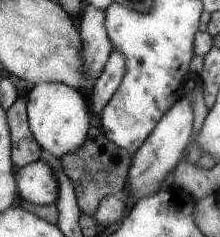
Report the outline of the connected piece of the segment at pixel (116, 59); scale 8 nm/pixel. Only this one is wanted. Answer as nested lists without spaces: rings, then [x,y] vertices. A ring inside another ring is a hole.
[[[113,48],[102,74],[95,82],[94,90],[89,92],[89,97],[92,98],[92,110],[96,110],[96,114],[100,115],[102,108],[120,88],[124,74],[126,74],[126,58]]]

